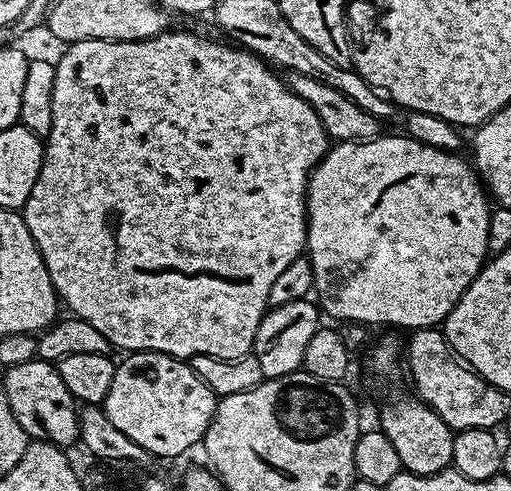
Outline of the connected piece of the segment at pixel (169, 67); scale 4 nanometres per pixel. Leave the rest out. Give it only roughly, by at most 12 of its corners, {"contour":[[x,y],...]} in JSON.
{"contour":[[81,39],[20,209],[123,352],[251,354],[332,146],[265,59]]}

